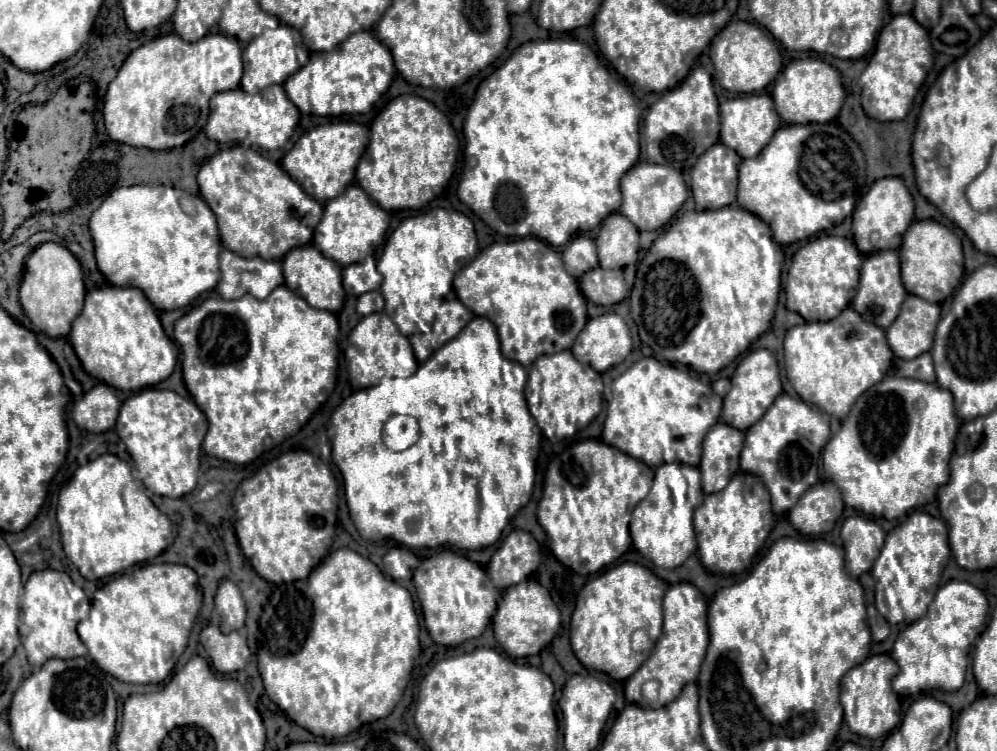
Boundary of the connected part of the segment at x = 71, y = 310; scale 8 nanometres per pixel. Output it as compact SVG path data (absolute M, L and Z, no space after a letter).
M40 244L26 260L24 278L20 284L20 302L30 322L50 338L66 338L74 318L84 306L84 274L80 262L60 244Z

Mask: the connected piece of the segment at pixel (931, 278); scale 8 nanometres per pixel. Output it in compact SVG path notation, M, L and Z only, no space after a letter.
M916 220L908 228L908 234L904 234L904 242L900 248L902 258L902 282L904 288L920 296L928 302L940 304L960 284L960 278L964 274L964 252L960 238L946 226L934 222L934 220Z

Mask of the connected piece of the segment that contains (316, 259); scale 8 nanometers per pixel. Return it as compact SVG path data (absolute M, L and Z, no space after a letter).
M300 246L296 250L290 250L284 260L282 260L282 270L284 270L284 284L300 294L312 308L322 308L328 312L340 312L342 302L344 302L344 288L342 288L342 274L338 266L330 260L324 258L314 246Z

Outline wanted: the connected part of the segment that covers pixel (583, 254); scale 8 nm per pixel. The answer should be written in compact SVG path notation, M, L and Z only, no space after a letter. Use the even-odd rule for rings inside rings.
M588 236L574 238L568 244L568 248L564 250L562 258L564 258L564 266L566 266L568 274L572 274L574 278L580 278L582 274L586 274L588 270L592 270L592 268L598 266L596 244Z

